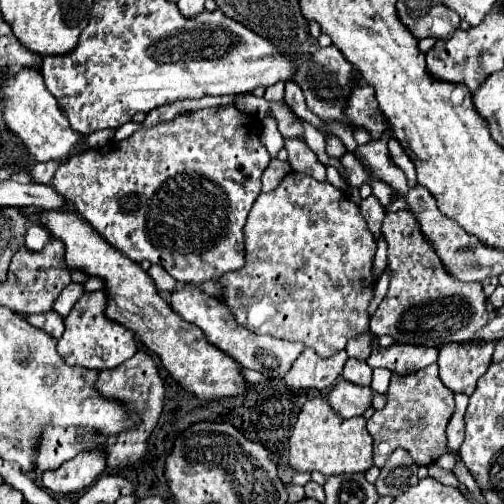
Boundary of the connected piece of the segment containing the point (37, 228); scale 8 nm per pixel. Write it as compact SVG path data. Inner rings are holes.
M31 225L27 229L27 237L25 237L25 247L31 251L41 251L43 245L49 241L49 231L45 229L45 225Z

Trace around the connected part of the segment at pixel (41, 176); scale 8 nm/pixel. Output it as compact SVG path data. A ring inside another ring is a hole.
M35 163L31 169L31 183L49 183L55 169L55 163Z

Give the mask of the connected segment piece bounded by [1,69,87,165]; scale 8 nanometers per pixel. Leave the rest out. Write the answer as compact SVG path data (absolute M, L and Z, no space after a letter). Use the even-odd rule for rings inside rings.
M23 69L3 81L1 93L5 97L3 115L9 129L27 145L37 161L57 161L59 165L65 165L73 155L87 151L87 147L83 145L85 135L71 129L67 115L59 107L57 99L47 91L41 73L37 73L35 69Z

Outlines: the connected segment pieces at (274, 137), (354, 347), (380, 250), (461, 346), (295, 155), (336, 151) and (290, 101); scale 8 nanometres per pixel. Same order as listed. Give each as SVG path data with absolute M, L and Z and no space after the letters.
M265 117L261 121L261 139L267 151L271 151L271 157L277 157L277 151L283 147L283 135L277 129L277 119L275 117Z
M363 337L363 339L351 339L351 343L347 343L345 351L349 353L349 357L357 357L361 361L367 361L367 357L371 355L369 339L367 337Z
M381 235L379 237L379 247L377 247L377 255L375 255L375 275L381 275L381 271L387 267L387 241Z
M463 341L439 347L439 377L455 393L471 395L477 379L487 371L497 341Z
M285 137L285 149L289 153L289 165L297 173L311 175L315 179L325 181L325 167L317 159L317 155L307 147L305 139L301 137Z
M331 135L331 139L327 141L327 155L329 157L341 157L343 153L345 153L347 149L345 149L345 145L341 143L341 139L339 137L335 137L335 135Z
M287 81L287 83L285 83L285 103L287 103L287 105L293 109L293 113L297 113L301 119L305 119L305 121L313 123L317 129L321 129L321 131L323 131L323 125L321 125L319 117L317 117L317 115L313 115L311 111L307 111L305 97L303 97L301 89L297 87L297 83L293 83L293 81Z

